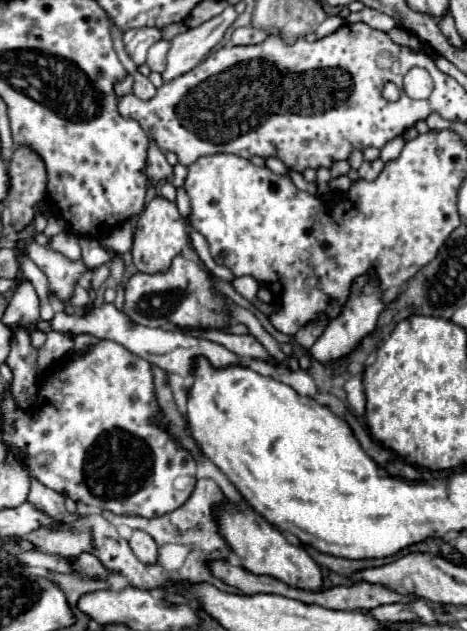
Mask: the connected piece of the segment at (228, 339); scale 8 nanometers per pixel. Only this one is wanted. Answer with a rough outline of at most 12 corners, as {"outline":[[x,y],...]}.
{"outline":[[218,330],[188,332],[226,346],[228,350],[278,366],[280,362],[250,334],[236,336]]}

